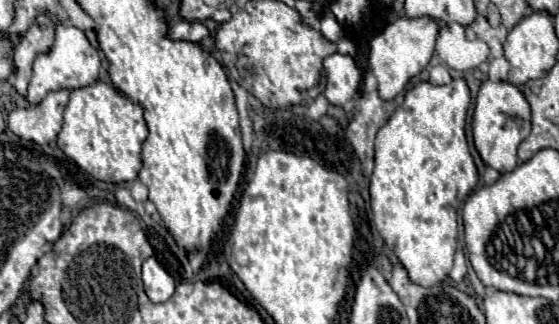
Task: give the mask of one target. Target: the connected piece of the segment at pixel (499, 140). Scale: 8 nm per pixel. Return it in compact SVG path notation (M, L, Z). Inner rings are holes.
M486 80L478 90L471 125L476 150L486 166L496 168L498 172L510 172L518 164L518 144L530 132L530 104L518 86L510 82Z

